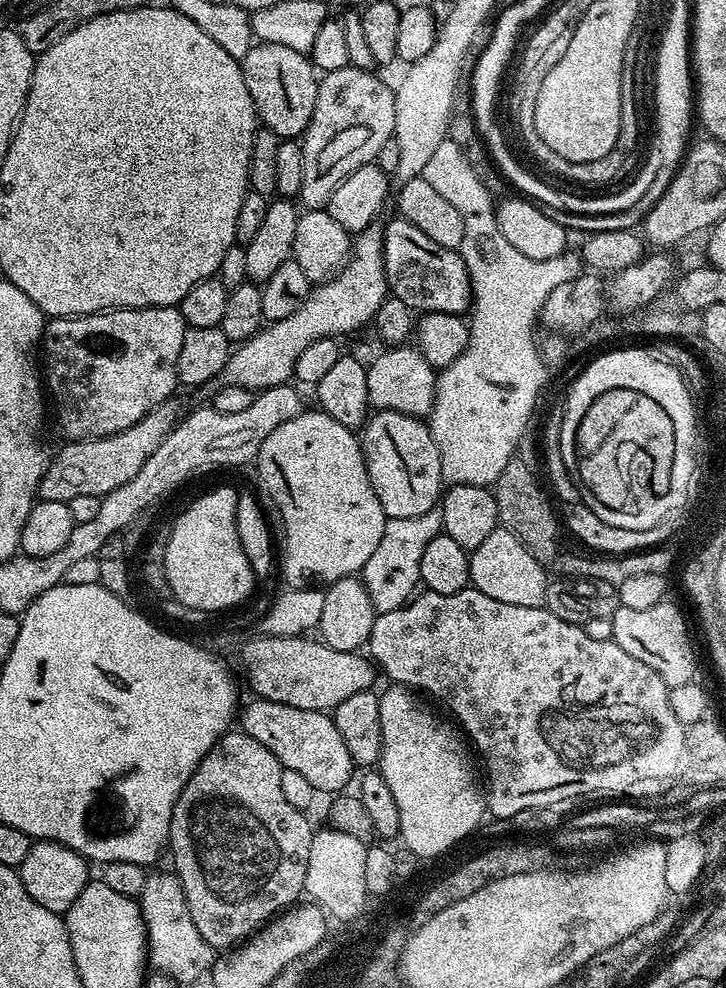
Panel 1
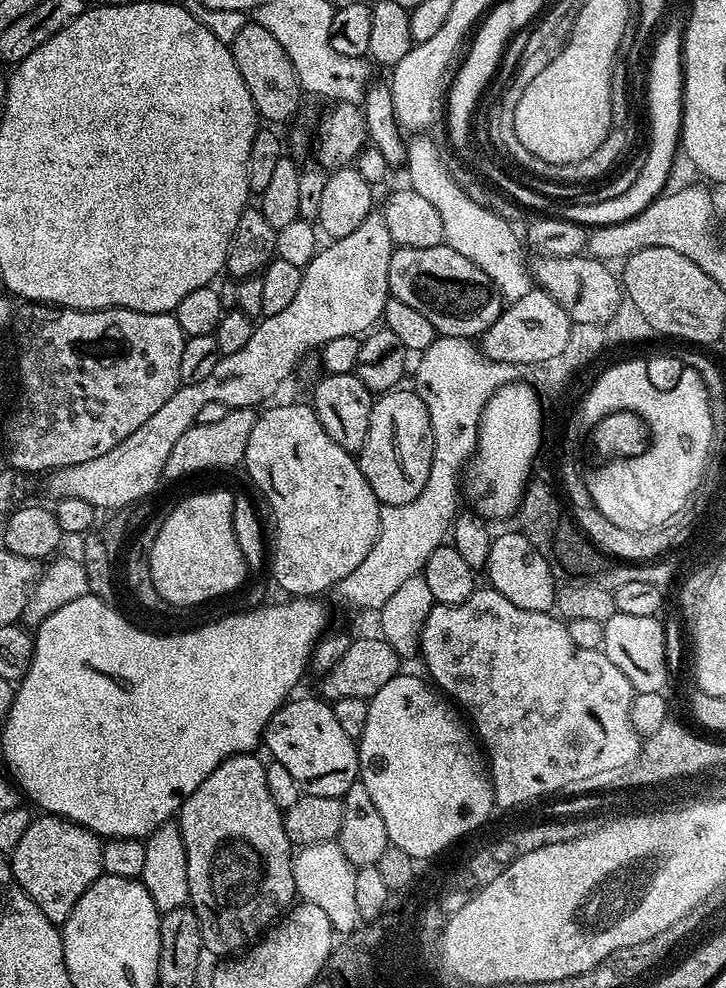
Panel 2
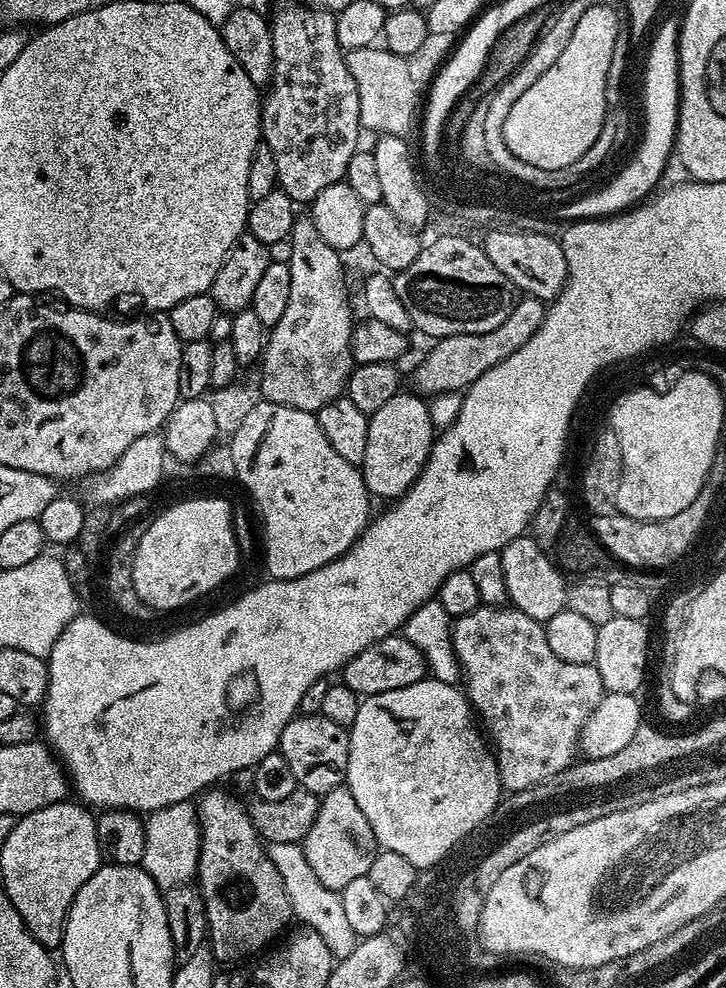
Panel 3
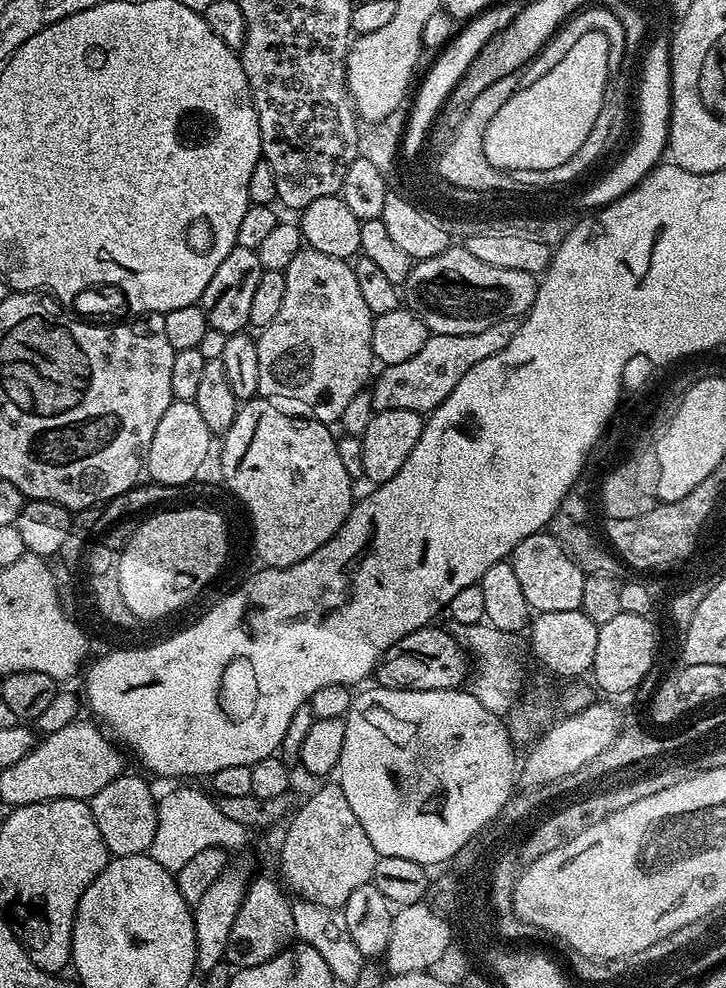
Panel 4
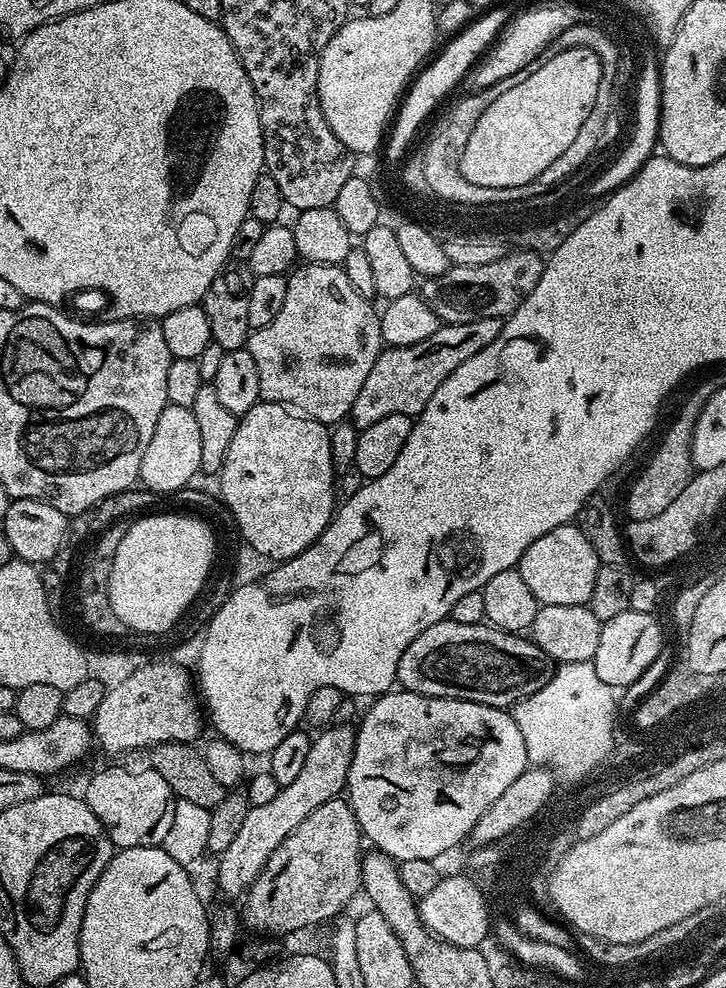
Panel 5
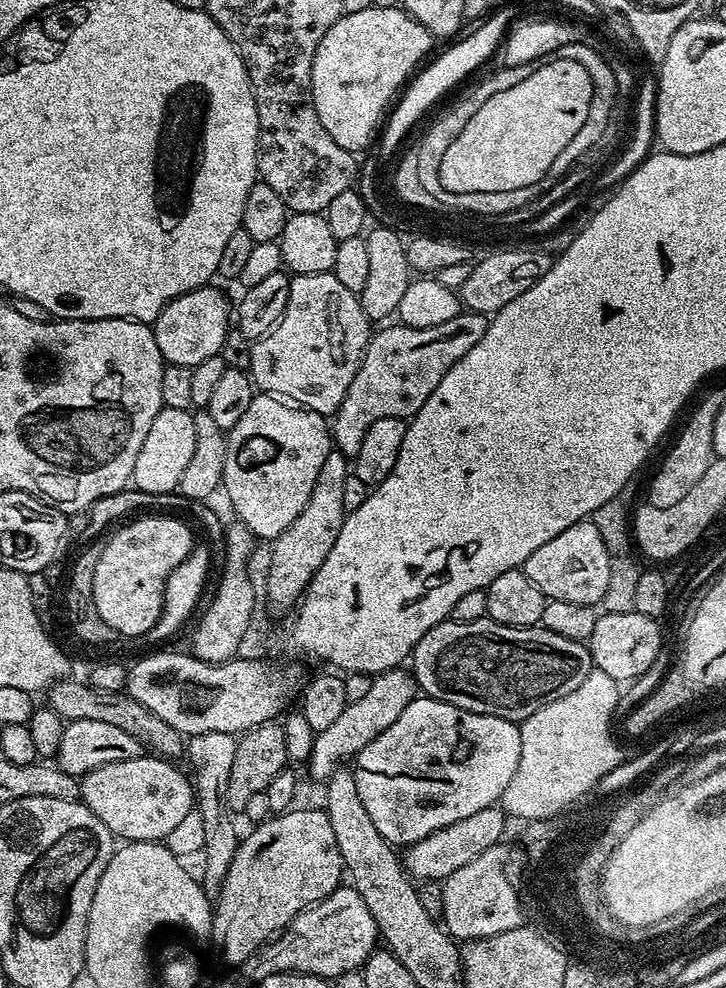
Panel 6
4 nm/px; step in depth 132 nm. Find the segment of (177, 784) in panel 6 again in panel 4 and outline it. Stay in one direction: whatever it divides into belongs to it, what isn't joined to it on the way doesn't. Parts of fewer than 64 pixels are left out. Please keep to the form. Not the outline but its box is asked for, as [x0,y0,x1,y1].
[90,774,158,857]

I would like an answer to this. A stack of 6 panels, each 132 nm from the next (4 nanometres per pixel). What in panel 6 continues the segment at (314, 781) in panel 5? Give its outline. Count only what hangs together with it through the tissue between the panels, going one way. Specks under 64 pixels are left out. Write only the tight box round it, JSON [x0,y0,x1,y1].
[306,667,417,782]

